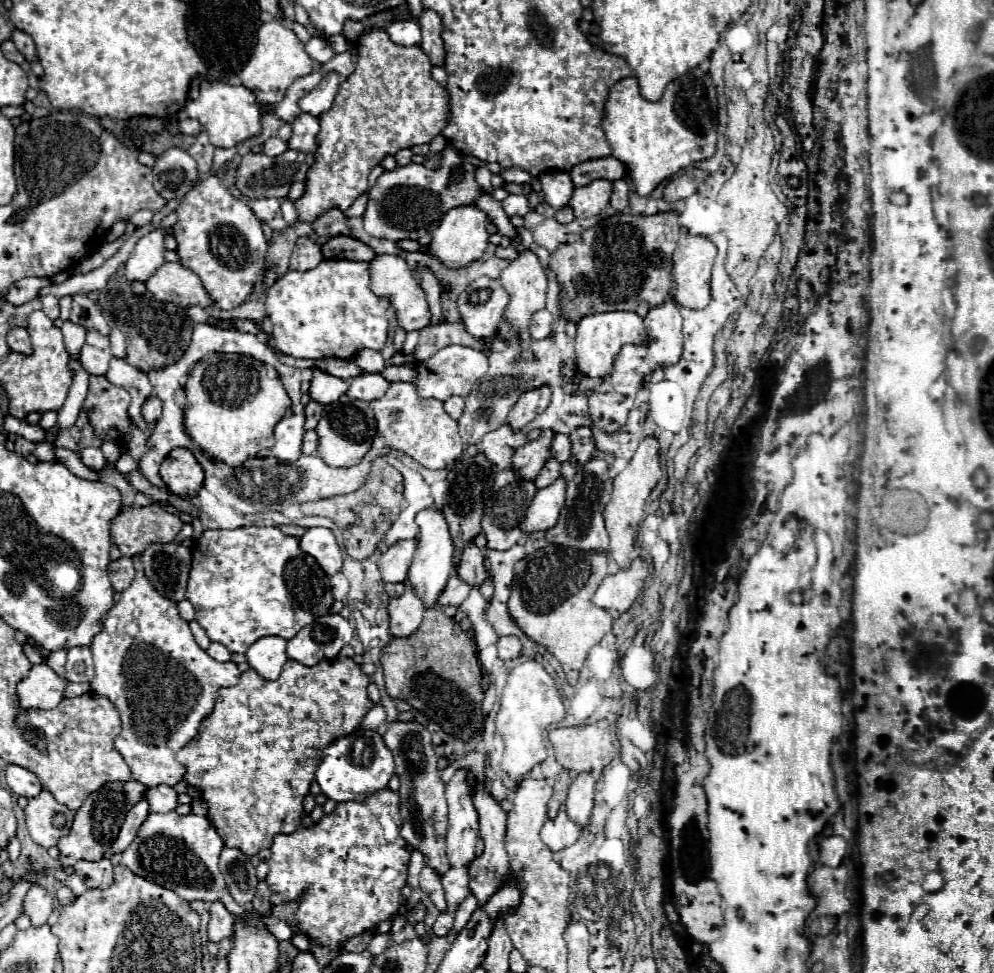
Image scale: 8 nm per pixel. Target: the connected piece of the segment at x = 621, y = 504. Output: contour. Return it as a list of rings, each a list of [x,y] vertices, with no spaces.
[[[645,438],[631,462],[623,472],[619,472],[613,478],[613,492],[611,500],[605,506],[605,528],[609,532],[609,554],[611,558],[619,564],[619,568],[629,568],[633,560],[633,548],[635,548],[635,538],[637,538],[637,526],[645,514],[645,504],[651,494],[651,490],[657,486],[661,478],[661,466],[659,466],[659,442],[655,438]]]

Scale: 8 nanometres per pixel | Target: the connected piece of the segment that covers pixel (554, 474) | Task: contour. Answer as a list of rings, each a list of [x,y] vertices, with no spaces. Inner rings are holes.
[[[549,458],[549,460],[545,462],[545,466],[541,468],[539,476],[535,478],[535,486],[537,486],[537,488],[545,488],[545,486],[553,484],[559,476],[561,476],[561,472],[559,472],[559,462],[553,460],[553,458]]]

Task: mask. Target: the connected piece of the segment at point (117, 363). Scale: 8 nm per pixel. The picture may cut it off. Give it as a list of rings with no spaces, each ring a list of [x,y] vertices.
[[[111,358],[109,370],[107,370],[105,378],[111,384],[121,386],[121,388],[125,388],[131,394],[129,414],[131,414],[133,422],[139,426],[139,430],[147,430],[145,420],[143,420],[143,414],[141,414],[141,406],[153,394],[153,388],[149,384],[147,374],[143,370],[131,366],[125,358]]]

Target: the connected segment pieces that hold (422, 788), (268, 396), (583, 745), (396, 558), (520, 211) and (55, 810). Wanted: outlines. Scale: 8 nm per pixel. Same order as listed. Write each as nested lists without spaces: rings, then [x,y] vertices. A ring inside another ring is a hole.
[[[391,722],[383,734],[385,746],[393,752],[395,774],[399,776],[399,812],[401,812],[401,836],[409,846],[425,856],[425,864],[437,872],[449,870],[445,856],[445,832],[447,832],[447,802],[445,784],[437,768],[437,756],[431,746],[431,734],[417,722]]]
[[[213,354],[189,372],[183,426],[205,452],[229,466],[241,466],[263,448],[273,446],[273,428],[291,410],[291,400],[277,372],[251,356]]]
[[[607,720],[589,724],[589,726],[549,730],[549,740],[553,744],[557,762],[571,772],[571,778],[575,778],[581,772],[601,772],[617,756],[617,750],[613,746],[613,738],[611,738],[611,726]]]
[[[401,540],[383,552],[377,560],[385,582],[403,582],[407,578],[409,564],[413,562],[417,540]]]
[[[509,194],[505,200],[503,200],[503,208],[509,216],[525,216],[531,208],[529,208],[529,202],[525,196],[519,196],[519,194]]]
[[[41,790],[39,796],[29,800],[29,804],[25,808],[25,816],[27,816],[27,828],[29,828],[33,842],[37,842],[43,848],[55,846],[61,836],[69,834],[71,822],[73,822],[73,812],[69,808],[65,808],[63,804],[59,804],[49,790]],[[55,814],[65,816],[63,828],[57,828],[53,824]]]

